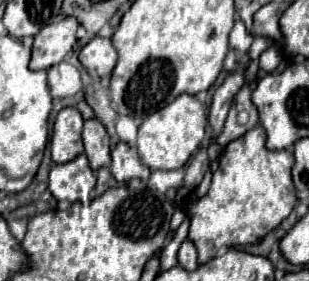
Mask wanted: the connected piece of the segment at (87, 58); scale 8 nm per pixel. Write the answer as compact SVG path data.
M94 37L80 51L80 63L88 71L90 77L106 77L114 69L116 49L108 37Z

